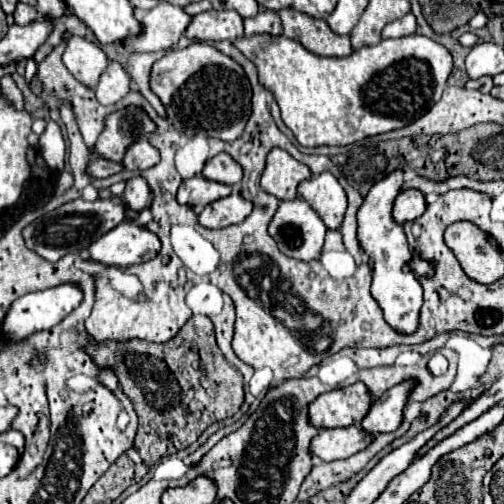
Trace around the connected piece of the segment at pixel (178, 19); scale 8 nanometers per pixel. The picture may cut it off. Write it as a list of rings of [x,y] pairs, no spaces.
[[[159,3],[143,17],[141,23],[145,31],[139,37],[129,37],[125,47],[135,51],[159,51],[175,47],[179,37],[189,27],[189,21],[193,21],[193,15],[185,13],[183,7]]]

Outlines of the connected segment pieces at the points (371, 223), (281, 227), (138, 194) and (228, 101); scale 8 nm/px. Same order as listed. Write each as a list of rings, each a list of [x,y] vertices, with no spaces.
[[[389,173],[389,177],[377,181],[371,191],[367,193],[361,209],[359,209],[359,243],[369,255],[369,265],[373,271],[373,285],[371,295],[383,309],[385,321],[391,329],[403,335],[413,335],[419,325],[419,311],[423,305],[423,291],[421,283],[411,271],[405,271],[405,263],[411,259],[411,251],[407,245],[407,237],[399,223],[395,223],[391,209],[393,201],[399,195],[403,185],[403,173]]]
[[[281,201],[269,225],[269,235],[275,239],[281,253],[293,259],[319,259],[327,227],[321,217],[303,201]]]
[[[133,177],[133,179],[127,181],[127,187],[125,187],[125,203],[133,211],[141,211],[141,209],[149,207],[151,193],[149,193],[149,183],[143,177]]]
[[[209,43],[173,49],[153,65],[151,89],[167,109],[167,117],[185,135],[235,141],[245,131],[251,113],[251,85],[241,65]]]

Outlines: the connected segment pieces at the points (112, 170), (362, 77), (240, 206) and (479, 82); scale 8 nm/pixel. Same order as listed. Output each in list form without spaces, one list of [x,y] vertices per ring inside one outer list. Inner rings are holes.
[[[97,157],[89,163],[87,167],[87,173],[91,177],[97,177],[97,179],[103,179],[103,177],[109,177],[109,175],[115,175],[123,171],[123,165],[121,163],[115,163],[115,161],[105,161],[103,157]]]
[[[267,33],[235,39],[233,45],[255,63],[261,85],[273,93],[281,107],[283,123],[293,131],[303,147],[349,145],[371,135],[411,125],[441,99],[453,71],[453,57],[447,47],[417,33],[399,39],[383,39],[373,47],[353,51],[349,57],[319,57],[285,35],[273,37]]]
[[[239,193],[217,199],[209,203],[199,213],[199,223],[207,229],[223,229],[235,223],[241,223],[253,211],[253,203],[245,201]]]
[[[484,76],[476,80],[469,80],[465,87],[469,89],[477,89],[483,93],[489,93],[490,90],[493,88],[494,83],[492,77]]]

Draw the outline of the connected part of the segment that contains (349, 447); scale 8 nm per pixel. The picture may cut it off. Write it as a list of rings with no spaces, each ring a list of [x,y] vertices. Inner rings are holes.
[[[359,425],[339,427],[339,429],[321,429],[319,435],[311,441],[311,453],[323,461],[347,459],[363,451],[373,441],[373,433],[365,433]]]

